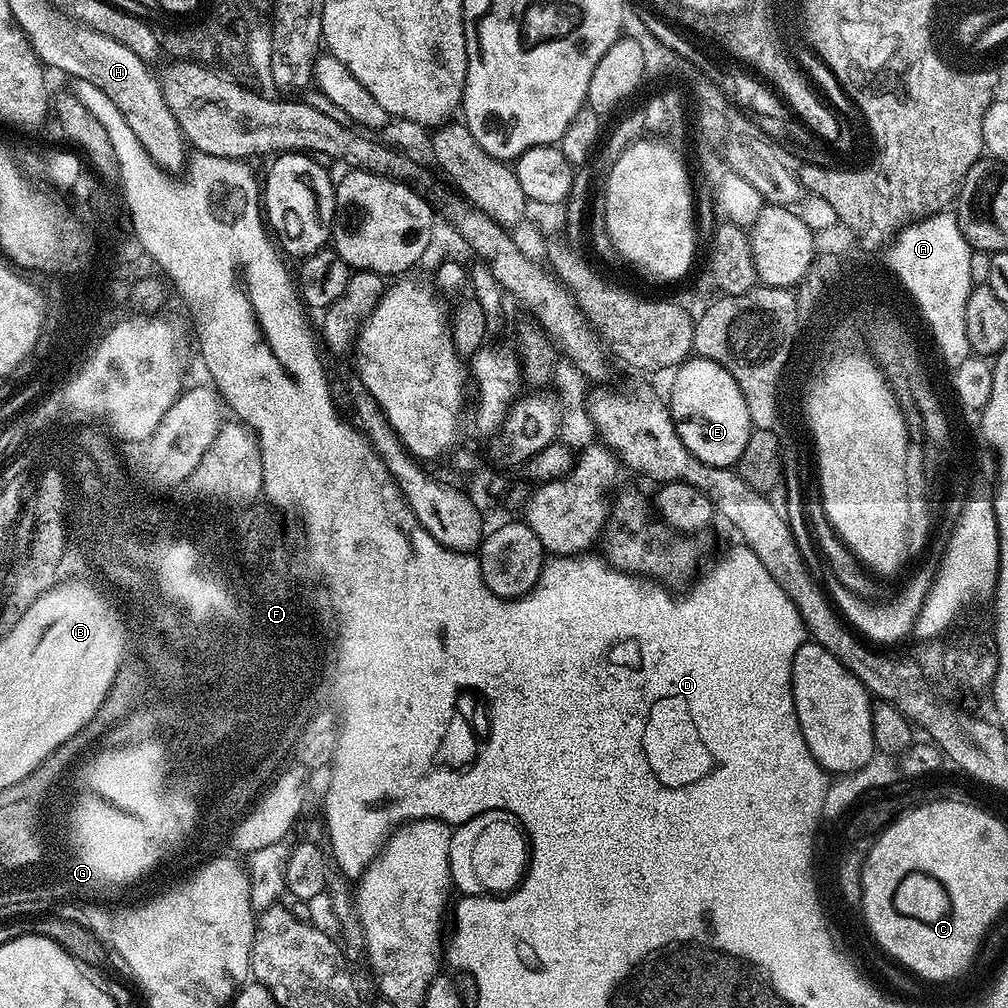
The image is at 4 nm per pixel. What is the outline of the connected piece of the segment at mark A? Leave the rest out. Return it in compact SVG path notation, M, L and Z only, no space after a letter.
M951 211L936 212L910 224L905 224L887 245L888 268L900 279L900 284L912 295L914 303L920 307L932 336L936 339L936 348L949 366L961 364L973 355L970 338L966 338L966 298L974 286L970 278L970 258L974 251L967 238L962 234L955 215Z

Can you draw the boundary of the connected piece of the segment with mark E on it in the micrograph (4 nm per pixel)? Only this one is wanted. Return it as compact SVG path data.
M693 355L675 369L672 393L666 399L666 407L676 421L678 438L702 462L719 468L732 468L746 448L753 427L750 410L746 410L746 398L738 390L738 382L718 362Z

